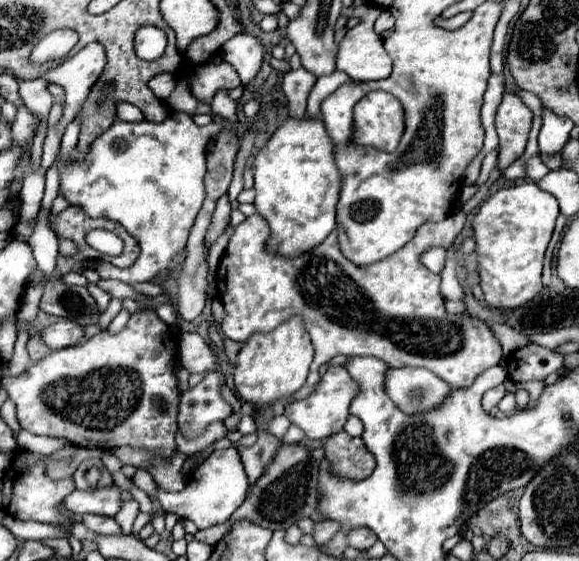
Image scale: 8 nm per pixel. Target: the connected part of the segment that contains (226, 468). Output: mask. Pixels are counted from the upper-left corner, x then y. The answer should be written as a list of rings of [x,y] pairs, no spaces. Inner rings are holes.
[[[237,448],[215,450],[201,466],[197,466],[189,478],[189,484],[183,492],[165,492],[157,488],[157,500],[165,512],[175,514],[177,518],[187,518],[197,524],[199,530],[223,524],[231,517],[235,510],[244,502],[249,489],[247,474],[241,464]],[[209,506],[209,508],[207,508]]]

